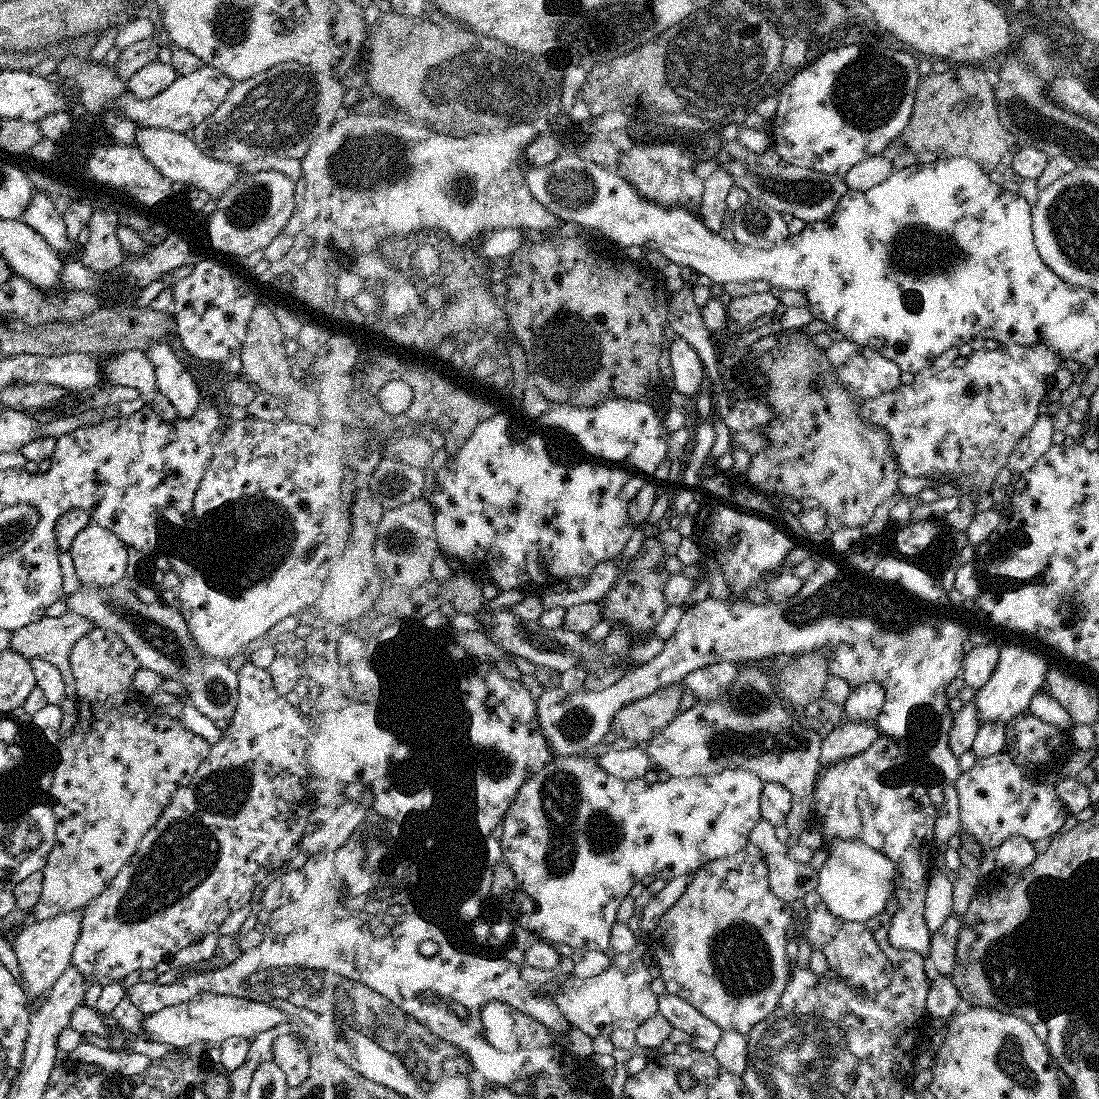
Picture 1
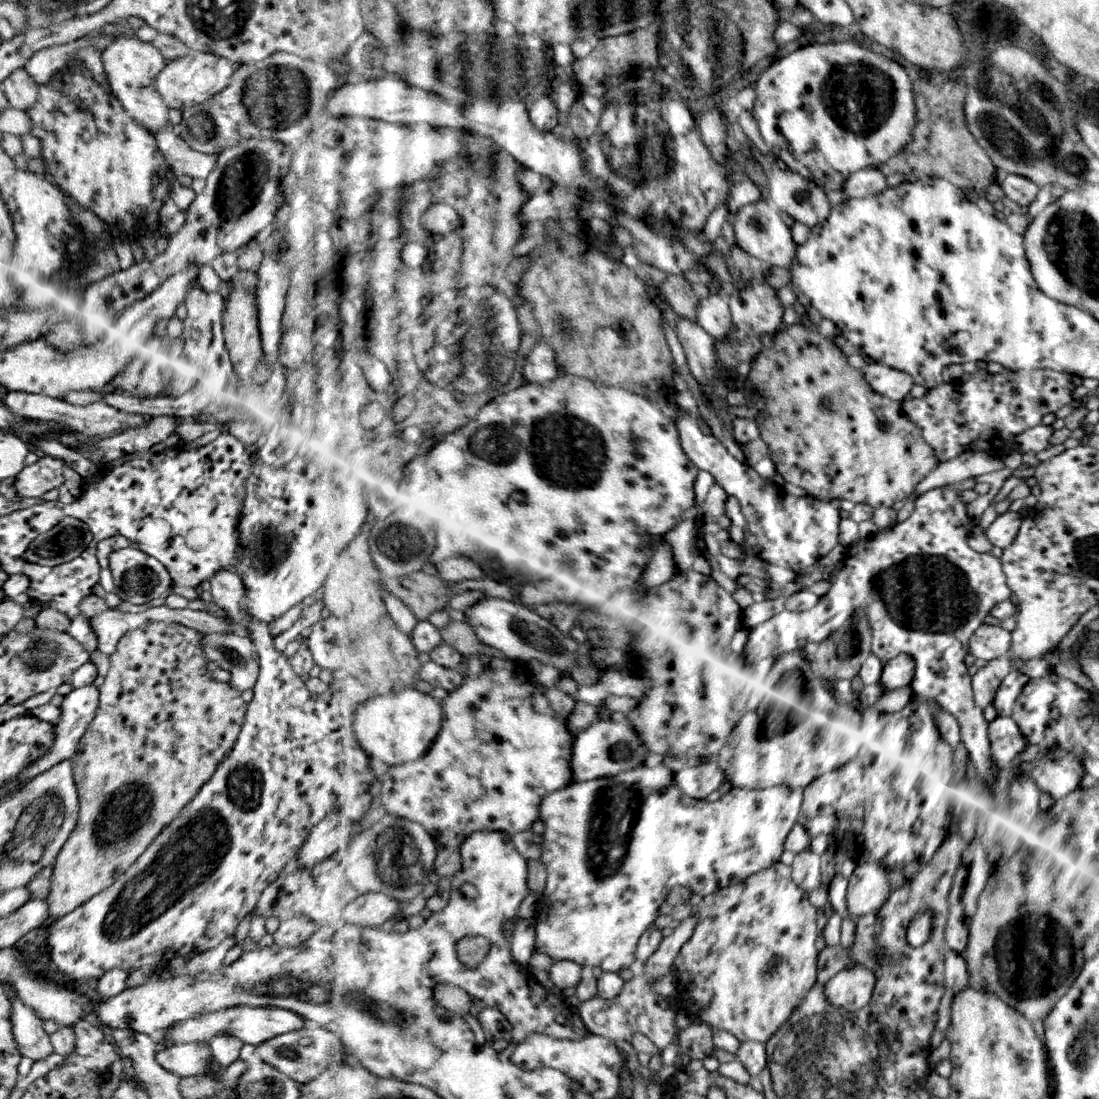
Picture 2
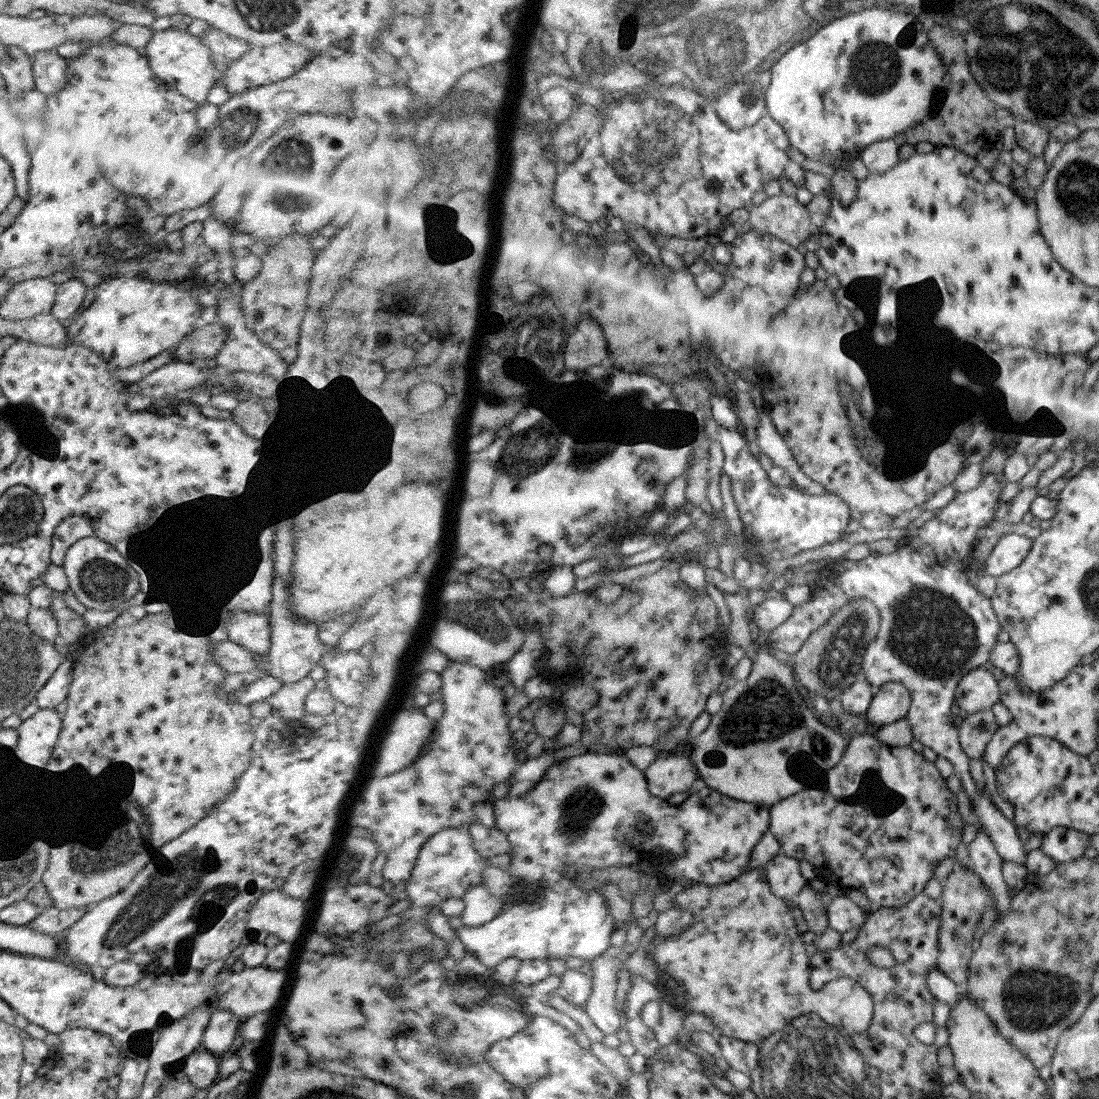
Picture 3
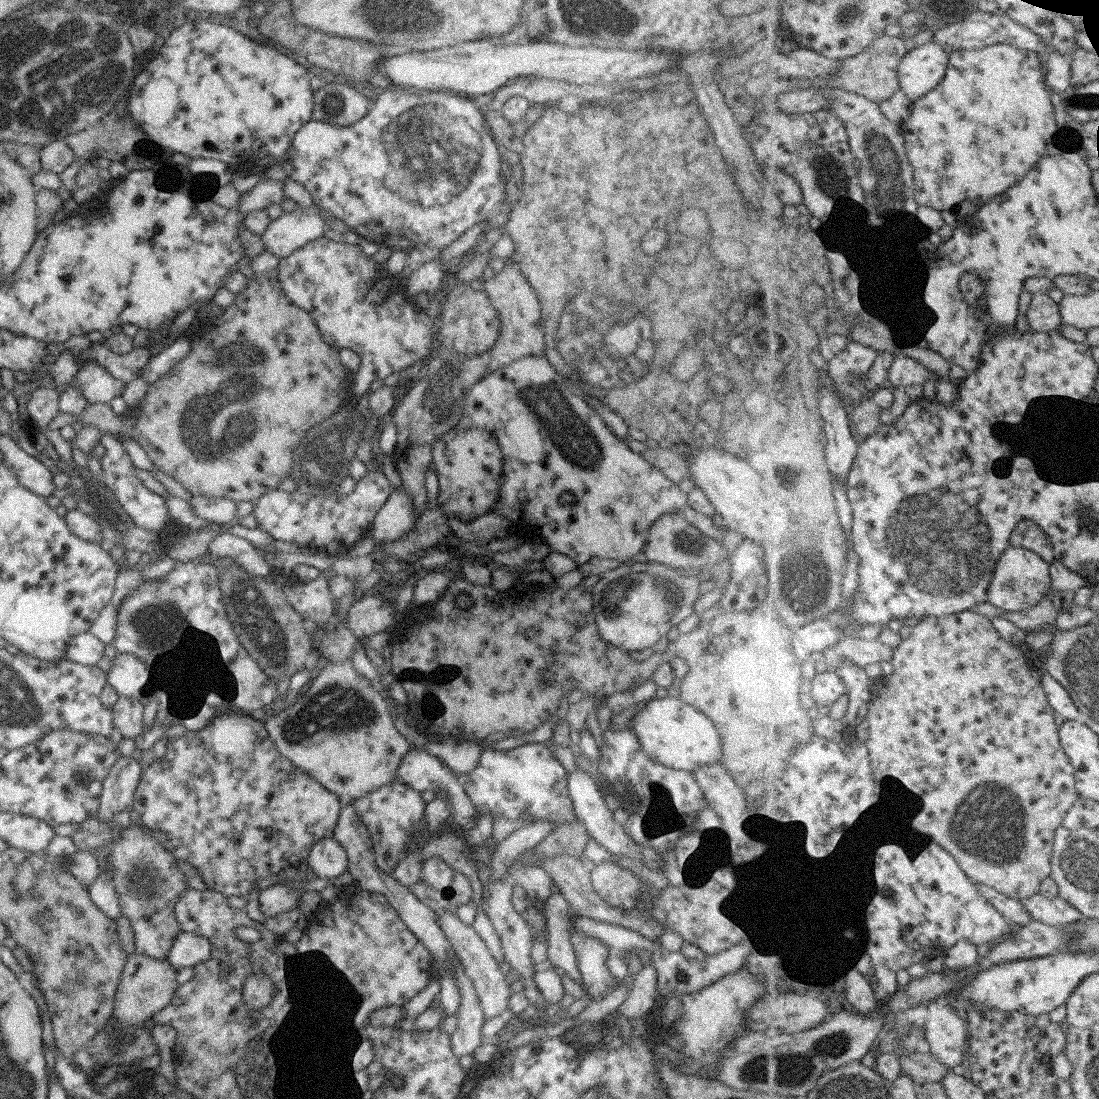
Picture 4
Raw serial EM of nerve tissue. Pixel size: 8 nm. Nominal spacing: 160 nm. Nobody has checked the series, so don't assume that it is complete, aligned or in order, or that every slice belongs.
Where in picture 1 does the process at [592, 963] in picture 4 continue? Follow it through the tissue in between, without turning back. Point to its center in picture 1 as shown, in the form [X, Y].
[579, 840]

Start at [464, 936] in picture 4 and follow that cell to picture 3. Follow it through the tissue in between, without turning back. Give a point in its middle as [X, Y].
[608, 966]

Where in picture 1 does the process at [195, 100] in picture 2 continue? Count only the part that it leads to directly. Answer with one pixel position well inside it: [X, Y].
[190, 99]

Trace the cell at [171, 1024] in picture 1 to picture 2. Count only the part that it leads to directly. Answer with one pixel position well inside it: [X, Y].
[255, 1025]

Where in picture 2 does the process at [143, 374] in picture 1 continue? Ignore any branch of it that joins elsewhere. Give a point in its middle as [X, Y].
[98, 419]

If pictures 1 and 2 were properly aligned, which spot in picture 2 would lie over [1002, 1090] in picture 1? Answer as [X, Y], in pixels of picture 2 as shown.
[1003, 1080]

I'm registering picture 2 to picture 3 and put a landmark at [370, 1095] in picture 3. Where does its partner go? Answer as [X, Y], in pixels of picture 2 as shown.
[430, 1098]

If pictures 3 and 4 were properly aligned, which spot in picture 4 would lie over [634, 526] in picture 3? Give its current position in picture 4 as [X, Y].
[485, 526]

